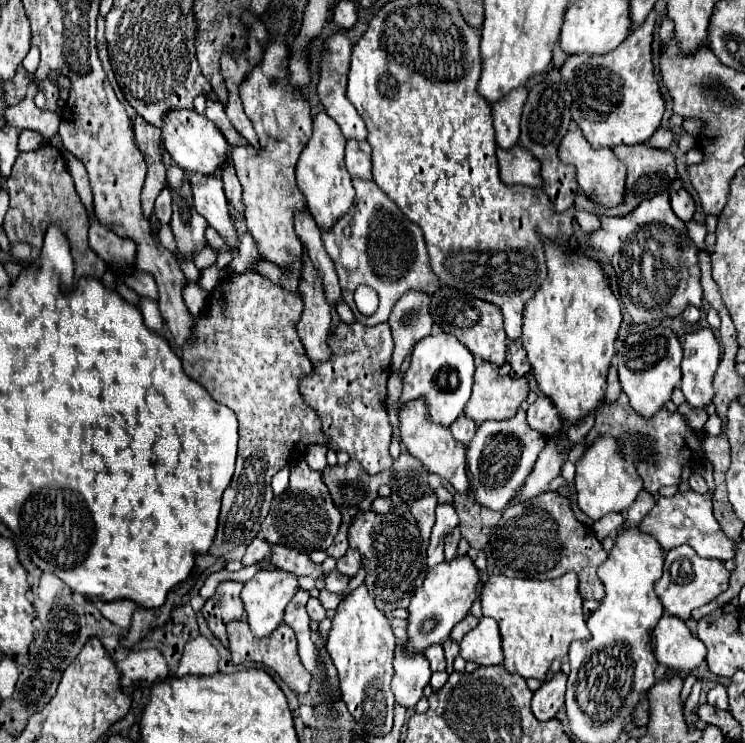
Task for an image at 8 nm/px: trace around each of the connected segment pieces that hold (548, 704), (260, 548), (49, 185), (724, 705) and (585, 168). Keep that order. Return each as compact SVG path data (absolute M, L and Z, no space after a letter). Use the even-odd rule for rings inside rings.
M563 672L553 674L551 680L541 684L541 688L535 692L531 702L531 708L537 720L547 722L555 718L555 714L565 702L565 684L567 684L567 676Z
M255 538L249 546L247 546L247 552L241 560L243 566L251 566L251 564L257 564L261 560L267 560L271 556L271 546L267 546L267 542L263 538Z
M47 144L39 150L19 154L17 162L13 166L11 178L7 178L5 182L1 180L1 186L5 186L7 192L9 192L9 210L5 214L3 228L5 228L5 234L9 236L11 244L23 242L23 232L25 232L25 242L29 246L35 246L37 250L41 250L47 226L51 222L55 224L55 220L59 220L61 230L71 240L73 260L77 262L77 278L81 278L81 276L101 278L105 274L107 264L89 248L89 242L87 242L87 230L89 230L87 214L85 214L85 208L83 208L83 204L81 204L81 200L75 192L73 178L67 172L65 158L57 148L53 150L53 146ZM53 156L55 156L55 168L53 168ZM69 192L71 192L71 202L69 202Z
M717 684L715 688L709 690L707 694L707 702L719 710L727 710L729 708L729 702L727 702L727 690L723 684Z
M569 130L561 142L559 158L565 164L573 164L577 168L577 184L583 190L583 194L597 196L597 198L589 198L589 200L593 200L595 204L605 206L605 208L615 208L615 206L623 204L627 168L623 166L623 162L619 162L619 158L615 158L611 148L593 148L587 142L587 138L581 134L581 130Z

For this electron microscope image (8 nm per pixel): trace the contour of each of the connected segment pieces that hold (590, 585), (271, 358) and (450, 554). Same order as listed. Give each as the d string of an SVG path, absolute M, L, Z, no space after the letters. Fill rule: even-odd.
M543 492L531 498L531 502L507 506L499 524L489 534L489 548L497 568L505 576L551 580L573 570L579 576L579 594L583 600L601 600L605 596L605 586L597 578L597 566L607 560L607 550L591 528L575 518L571 502L559 492Z
M255 272L231 274L229 278L219 282L219 286L211 292L209 312L207 316L197 318L195 338L181 352L185 374L193 378L195 382L199 382L211 394L213 400L229 406L237 414L237 420L239 420L237 464L235 464L233 480L223 492L217 536L205 554L195 556L195 568L191 570L191 576L187 578L187 582L183 582L183 592L189 592L197 576L205 568L209 568L217 558L227 556L239 544L249 544L259 534L259 526L263 518L267 516L271 500L273 500L271 478L285 464L291 464L295 458L305 456L305 450L309 444L317 444L317 442L325 444L325 434L321 432L317 414L303 402L299 394L299 380L311 372L311 360L307 358L295 330L295 324L299 322L301 312L303 312L301 296L281 288L279 284L273 284L265 276L255 274Z
M455 528L451 534L447 534L445 538L445 560L453 560L457 556L457 542L459 542L461 534L459 534L459 528Z

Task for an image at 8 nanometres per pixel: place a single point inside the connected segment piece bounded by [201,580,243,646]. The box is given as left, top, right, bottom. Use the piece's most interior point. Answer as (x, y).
(224, 606)

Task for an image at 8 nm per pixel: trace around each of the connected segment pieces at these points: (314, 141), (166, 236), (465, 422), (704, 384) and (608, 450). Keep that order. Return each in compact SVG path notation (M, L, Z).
M319 112L315 116L313 136L307 142L303 154L297 162L297 184L305 196L311 216L315 218L315 222L321 230L333 228L333 224L339 218L343 218L349 212L349 208L353 206L355 190L351 184L351 176L347 174L347 168L345 168L343 148L345 148L345 138L343 138L339 126L335 126L335 122L325 112Z
M163 226L159 230L159 242L169 250L169 252L177 252L177 246L175 246L175 238L173 238L173 232L171 232L171 226Z
M461 414L451 426L451 432L453 432L453 436L459 440L459 442L463 442L463 444L469 444L471 442L471 438L475 436L475 430L477 430L477 422L475 420L471 420L471 418L467 418L465 414Z
M699 328L685 336L683 350L681 390L693 408L705 408L713 400L713 376L719 366L719 342L711 328Z
M603 434L599 436L581 456L581 460L575 464L577 468L577 476L575 476L575 490L577 490L577 504L581 508L583 514L587 514L591 520L599 520L609 512L623 512L627 510L637 494L643 490L643 482L635 470L635 466L631 466L631 462L627 462L623 458L619 440Z

